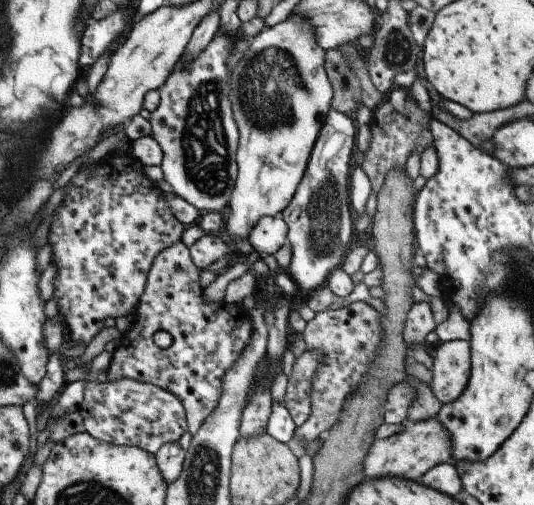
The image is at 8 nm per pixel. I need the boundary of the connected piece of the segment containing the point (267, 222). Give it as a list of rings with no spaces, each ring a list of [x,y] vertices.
[[[280,214],[260,217],[248,231],[247,241],[260,256],[273,255],[287,240],[287,225]]]

